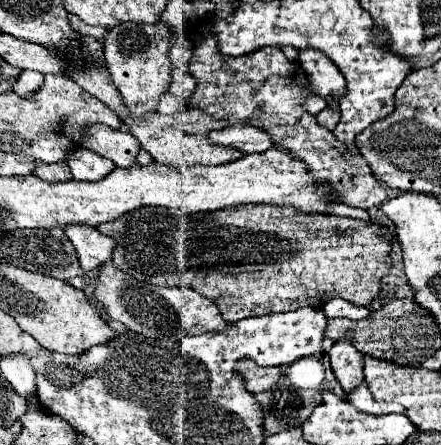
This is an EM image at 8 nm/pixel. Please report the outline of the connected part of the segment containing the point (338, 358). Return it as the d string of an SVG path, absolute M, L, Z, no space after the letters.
M345 338L337 340L329 350L331 370L337 376L345 396L355 392L363 382L363 366L361 366L361 352Z

